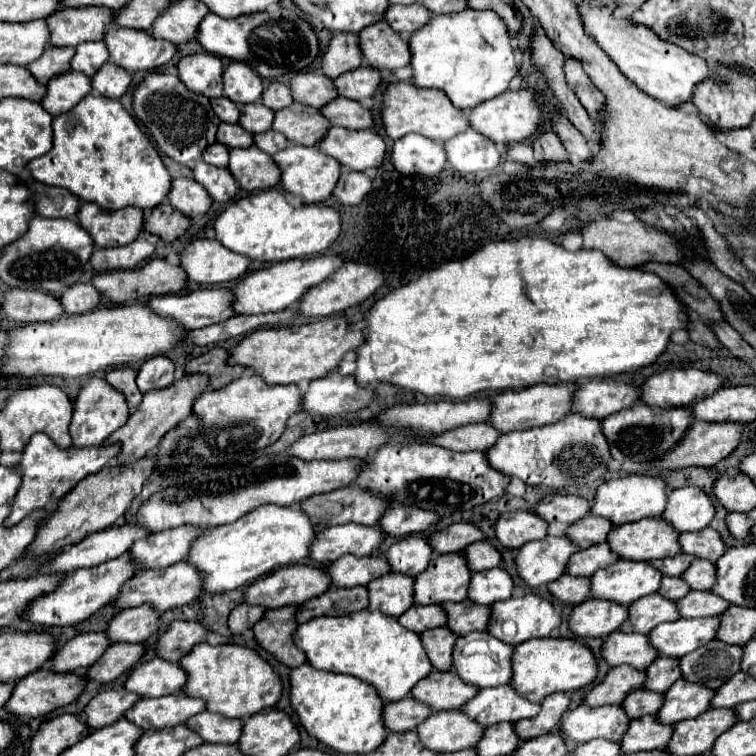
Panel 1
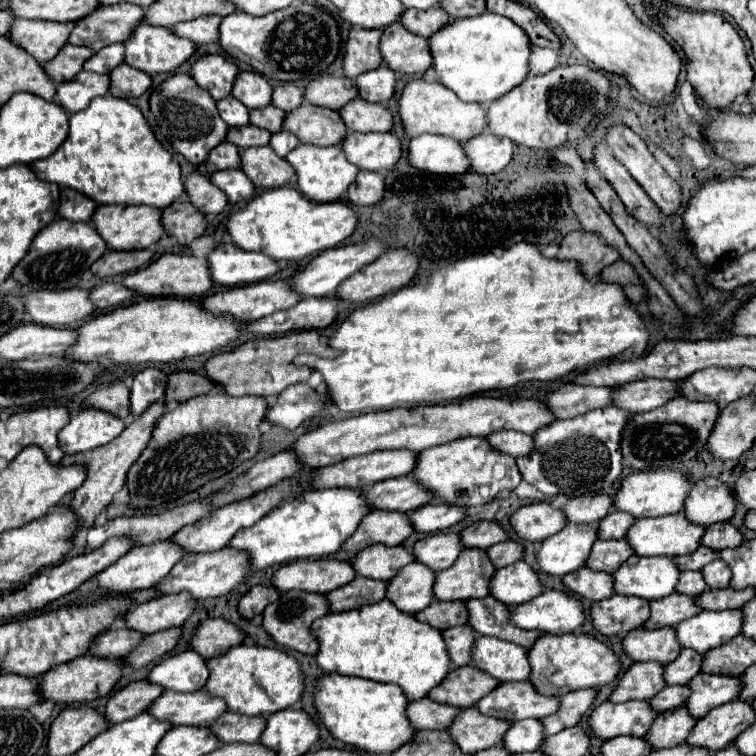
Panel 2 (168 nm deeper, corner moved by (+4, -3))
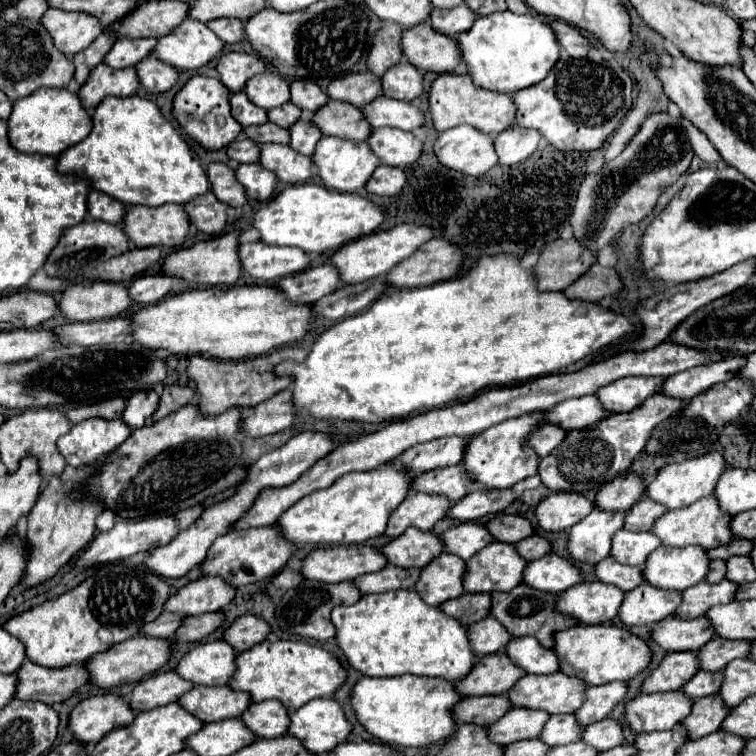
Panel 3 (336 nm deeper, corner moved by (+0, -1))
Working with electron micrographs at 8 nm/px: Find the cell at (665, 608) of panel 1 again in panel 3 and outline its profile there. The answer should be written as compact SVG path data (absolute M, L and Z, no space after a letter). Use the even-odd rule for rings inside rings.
M723 580L719 584L699 582L681 592L681 604L673 616L679 616L683 620L699 618L715 604L729 604L733 600L735 590L737 590L737 584L729 580Z

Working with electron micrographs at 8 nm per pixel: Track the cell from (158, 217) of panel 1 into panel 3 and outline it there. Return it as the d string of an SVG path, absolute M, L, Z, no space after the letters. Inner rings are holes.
M211 192L193 198L183 206L187 216L191 218L191 226L195 226L203 234L219 234L227 224L227 206L221 204Z

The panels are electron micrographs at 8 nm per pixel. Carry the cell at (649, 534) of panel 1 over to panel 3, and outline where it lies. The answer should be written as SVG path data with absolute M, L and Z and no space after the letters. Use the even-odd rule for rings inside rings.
M707 496L687 508L679 510L669 510L661 518L655 520L651 532L661 540L663 546L673 546L673 548L685 548L685 546L703 546L707 550L717 548L727 544L733 536L729 532L729 514L723 514L715 502L713 496Z

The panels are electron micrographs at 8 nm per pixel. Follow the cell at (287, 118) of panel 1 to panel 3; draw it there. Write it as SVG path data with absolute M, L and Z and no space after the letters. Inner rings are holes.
M329 100L321 106L319 112L313 114L311 124L315 124L325 136L339 136L355 142L365 140L371 132L369 122L363 118L359 108L337 100Z

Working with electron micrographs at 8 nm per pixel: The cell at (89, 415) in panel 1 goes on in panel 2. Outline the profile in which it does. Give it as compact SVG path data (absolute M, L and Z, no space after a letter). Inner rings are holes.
M95 408L81 410L59 432L59 446L65 454L81 454L109 444L125 430L125 422Z

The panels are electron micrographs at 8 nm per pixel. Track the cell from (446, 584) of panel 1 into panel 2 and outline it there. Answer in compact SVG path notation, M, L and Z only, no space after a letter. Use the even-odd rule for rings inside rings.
M465 548L459 560L437 574L435 598L437 600L471 600L489 594L489 582L495 574L485 550Z

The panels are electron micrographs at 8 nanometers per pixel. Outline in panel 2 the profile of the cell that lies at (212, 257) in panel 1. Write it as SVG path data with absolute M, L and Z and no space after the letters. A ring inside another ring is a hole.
M230 240L222 241L211 254L211 278L215 284L243 286L275 276L281 266L267 254L245 252Z

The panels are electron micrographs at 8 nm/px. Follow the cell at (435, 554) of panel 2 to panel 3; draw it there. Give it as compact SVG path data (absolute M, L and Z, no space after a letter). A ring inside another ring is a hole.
M463 522L441 534L443 550L449 554L459 554L463 560L469 560L477 550L491 542L493 536L481 522Z

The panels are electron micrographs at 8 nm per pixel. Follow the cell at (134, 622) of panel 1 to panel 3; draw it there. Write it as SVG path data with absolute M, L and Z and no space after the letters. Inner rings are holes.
M203 576L195 582L189 582L187 586L183 586L181 590L177 590L163 606L165 612L171 614L181 614L187 612L185 616L193 616L193 614L205 614L205 612L219 612L225 604L231 602L231 598L235 596L235 590L231 586L227 586L219 576Z

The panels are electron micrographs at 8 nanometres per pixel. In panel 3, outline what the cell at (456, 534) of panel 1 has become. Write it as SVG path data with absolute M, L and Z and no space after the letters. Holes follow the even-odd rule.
M517 514L495 516L495 518L487 520L485 526L487 526L487 530L491 530L491 534L495 534L497 542L507 542L507 544L515 544L533 534L531 524Z

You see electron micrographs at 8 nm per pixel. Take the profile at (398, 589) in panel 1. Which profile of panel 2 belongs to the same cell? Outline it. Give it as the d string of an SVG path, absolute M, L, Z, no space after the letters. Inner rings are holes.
M411 562L399 572L399 576L395 576L395 580L389 580L385 598L399 610L417 614L435 600L433 584L435 572L421 562Z

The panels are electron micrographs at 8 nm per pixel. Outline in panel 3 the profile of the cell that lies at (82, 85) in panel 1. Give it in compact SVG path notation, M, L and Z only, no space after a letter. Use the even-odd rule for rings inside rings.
M99 64L91 70L87 82L79 88L77 96L85 110L95 108L105 96L131 96L139 88L135 78L135 68L113 70L105 64Z

